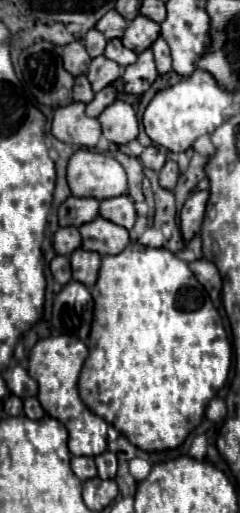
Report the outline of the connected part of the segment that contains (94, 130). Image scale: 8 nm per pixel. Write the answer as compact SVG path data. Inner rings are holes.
M72 102L54 112L52 134L66 144L78 144L86 148L94 148L102 136L102 126L96 118L88 118L84 114L86 104Z

